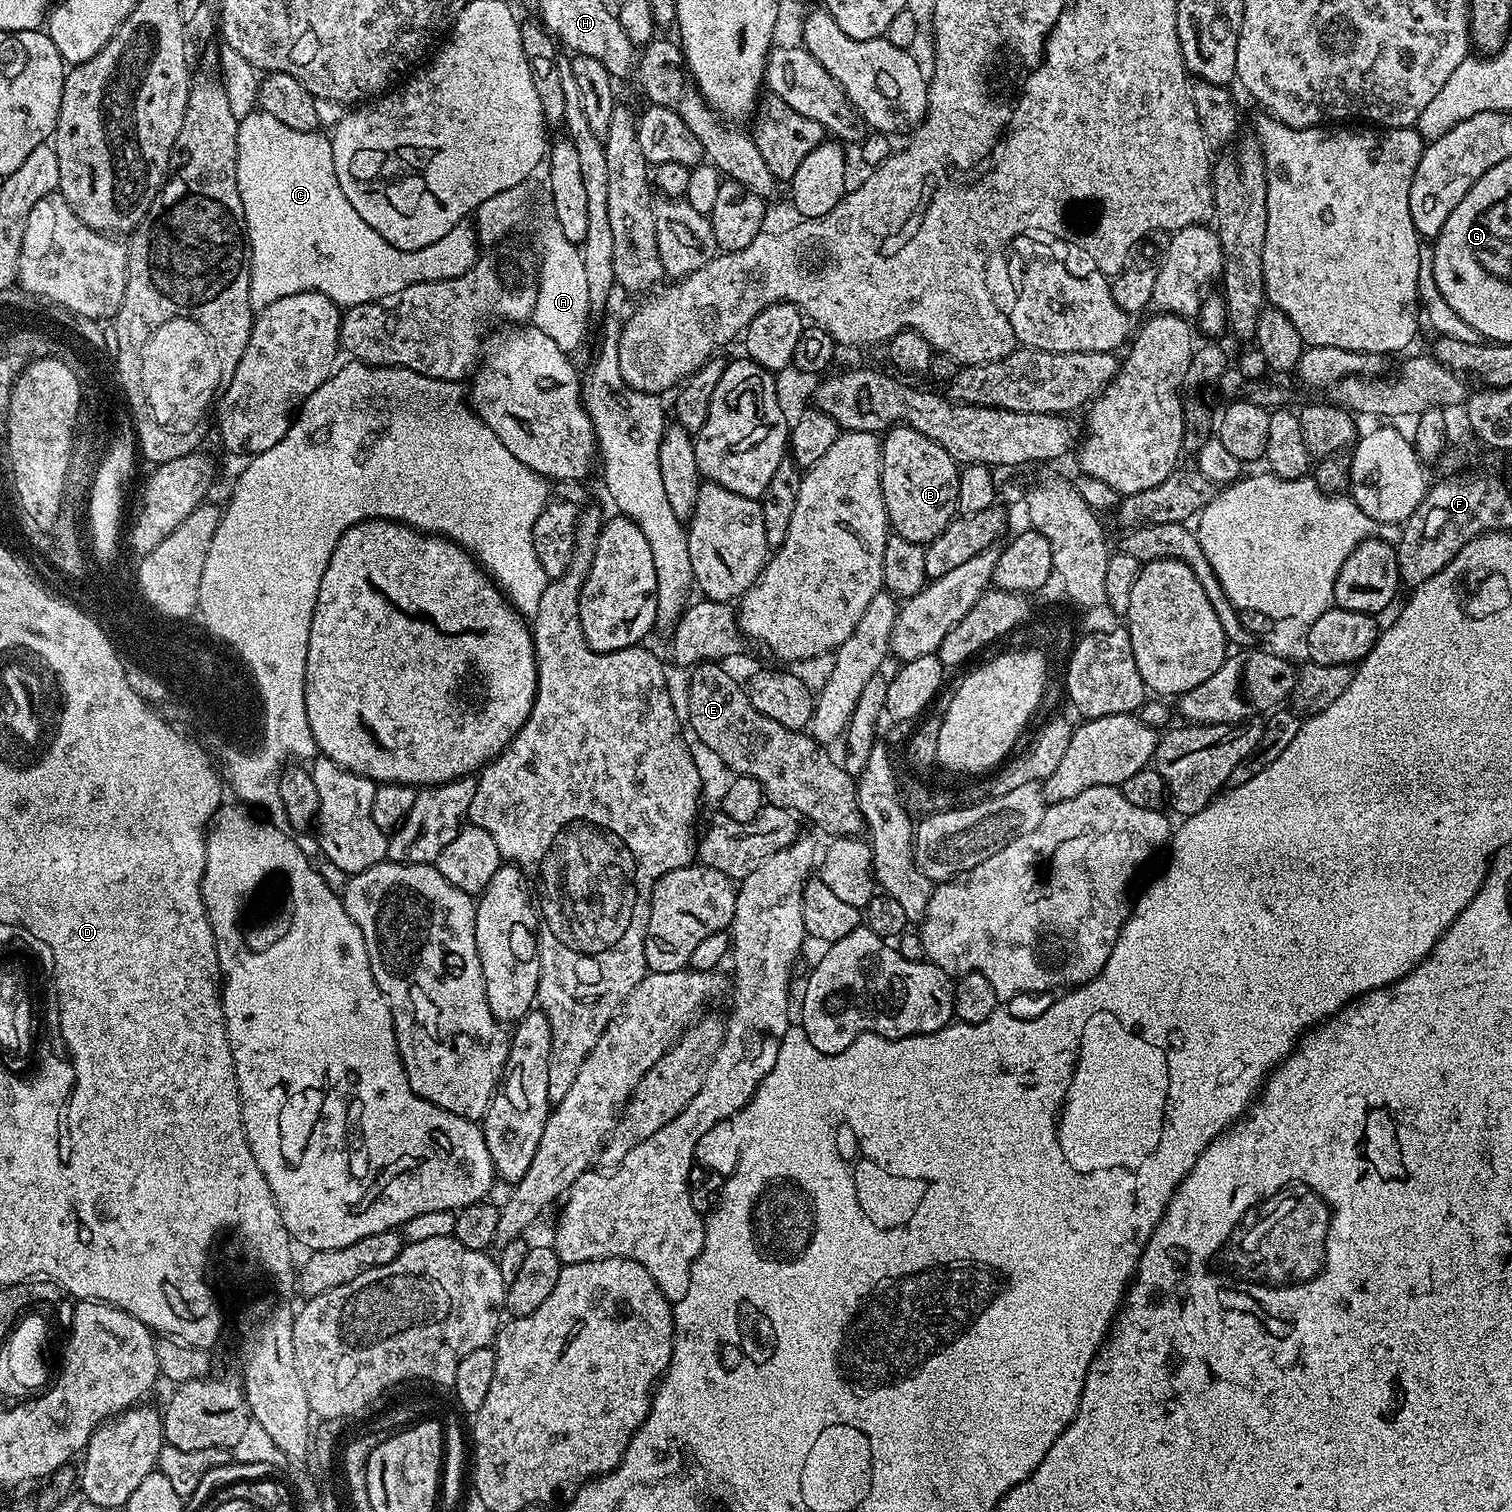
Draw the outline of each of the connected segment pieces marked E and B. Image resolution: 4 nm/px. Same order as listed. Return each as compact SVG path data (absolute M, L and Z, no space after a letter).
M699 661L694 664L689 671L690 678L688 680L688 716L686 712L686 722L688 722L694 733L693 737L700 740L715 750L722 758L722 761L727 764L728 768L733 770L736 775L754 777L754 779L762 786L765 799L768 804L776 805L779 808L786 809L789 812L795 813L797 817L805 820L813 820L822 831L828 835L828 838L835 838L841 836L859 837L861 833L865 831L864 816L860 812L860 807L856 801L856 780L854 776L847 772L843 763L839 759L836 760L828 753L829 749L823 744L819 744L811 734L804 730L797 730L794 728L788 728L782 726L781 723L776 722L772 718L767 718L761 711L757 710L752 702L751 695L747 692L747 689L742 688L741 684L724 668L725 665L718 663L717 661Z
M897 426L883 433L882 466L880 485L882 498L886 502L886 514L891 531L906 538L906 542L927 545L957 515L959 476L958 461L938 442L918 434L918 430L907 426Z

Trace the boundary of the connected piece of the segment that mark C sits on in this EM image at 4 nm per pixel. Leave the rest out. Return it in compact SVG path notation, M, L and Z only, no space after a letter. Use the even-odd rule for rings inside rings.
M259 110L240 120L235 174L249 244L253 311L260 311L280 297L304 292L326 294L341 308L349 308L390 297L410 285L461 277L473 268L480 257L480 243L477 229L468 222L454 226L430 247L406 251L391 246L351 206L348 224L332 240L320 240L324 236L324 208L332 208L332 200L324 204L324 188L342 190L334 171L331 139L321 134L318 130L293 130L274 115ZM256 232L264 232L268 240L300 244L304 268L288 268L284 256L272 256L272 264L268 264L264 260L264 236L256 236Z

